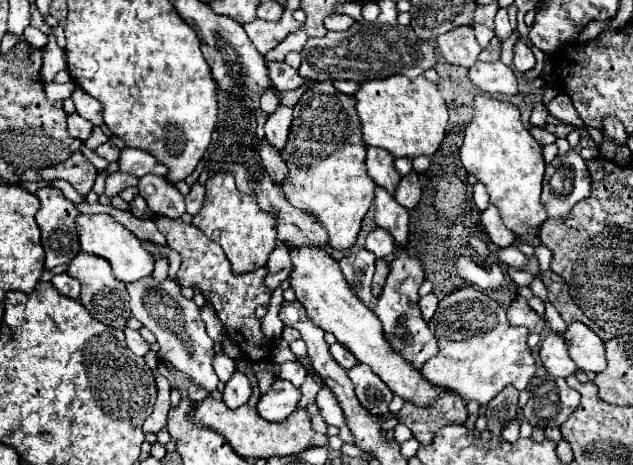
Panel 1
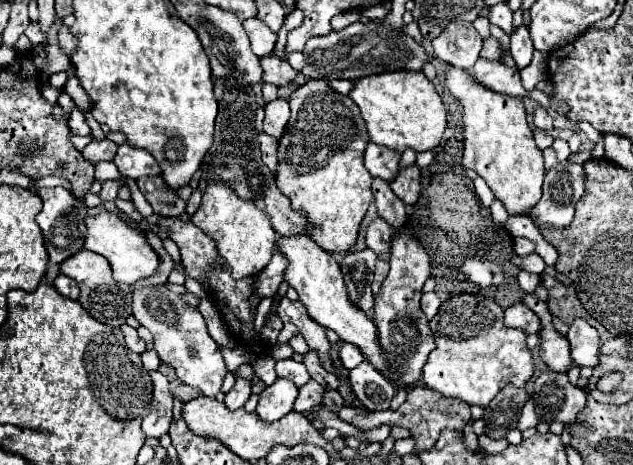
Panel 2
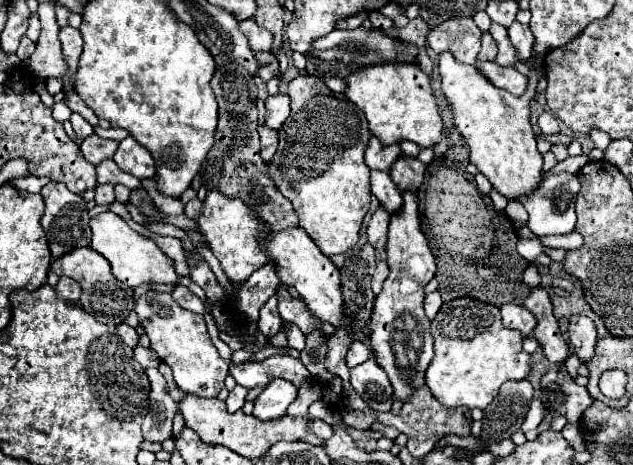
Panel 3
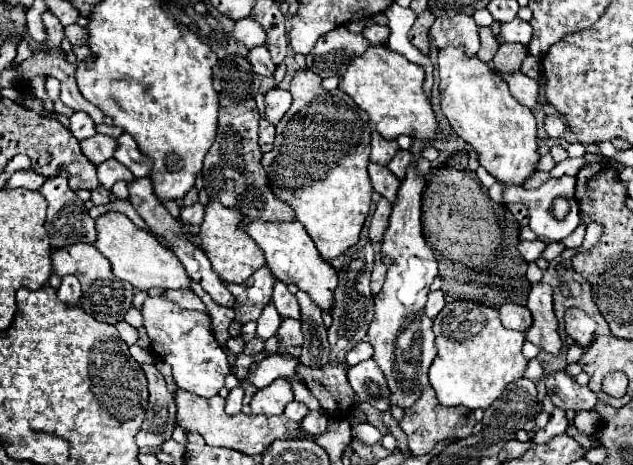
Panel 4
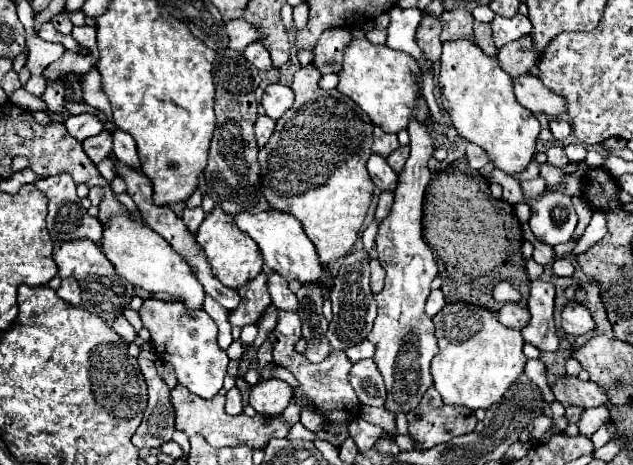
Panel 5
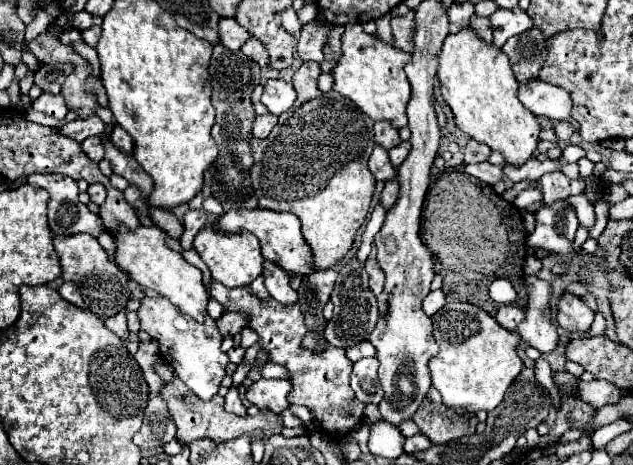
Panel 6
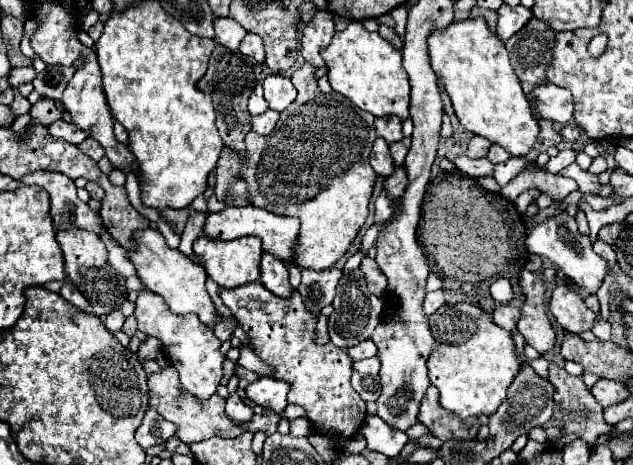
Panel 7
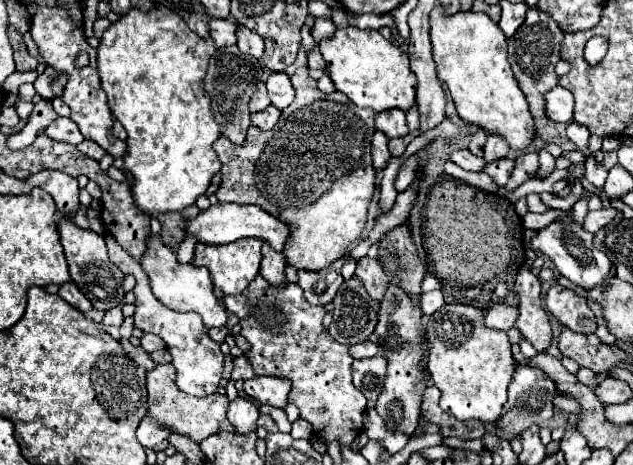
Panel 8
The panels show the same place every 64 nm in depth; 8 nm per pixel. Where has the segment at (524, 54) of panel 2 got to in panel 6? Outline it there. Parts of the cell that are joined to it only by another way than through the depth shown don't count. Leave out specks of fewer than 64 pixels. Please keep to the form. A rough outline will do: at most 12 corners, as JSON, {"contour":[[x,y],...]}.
{"contour":[[518,6],[490,16],[494,44],[532,28],[532,18]]}

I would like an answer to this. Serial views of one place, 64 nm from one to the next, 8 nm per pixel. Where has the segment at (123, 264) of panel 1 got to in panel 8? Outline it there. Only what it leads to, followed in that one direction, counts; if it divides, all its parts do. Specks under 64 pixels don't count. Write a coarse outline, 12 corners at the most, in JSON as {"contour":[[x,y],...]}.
{"contour":[[150,236],[142,268],[166,306],[226,326],[208,268],[178,264]]}

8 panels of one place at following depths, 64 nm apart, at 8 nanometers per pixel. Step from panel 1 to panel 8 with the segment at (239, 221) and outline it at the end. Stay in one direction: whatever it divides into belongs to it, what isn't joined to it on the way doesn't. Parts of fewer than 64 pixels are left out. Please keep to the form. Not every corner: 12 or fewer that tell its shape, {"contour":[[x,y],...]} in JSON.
{"contour":[[258,238],[196,244],[192,262],[210,270],[224,296],[258,276]]}

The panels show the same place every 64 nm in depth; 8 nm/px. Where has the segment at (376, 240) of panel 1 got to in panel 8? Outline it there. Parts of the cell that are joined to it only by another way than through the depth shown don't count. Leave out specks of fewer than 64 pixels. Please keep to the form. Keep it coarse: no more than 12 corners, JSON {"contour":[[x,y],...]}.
{"contour":[[418,154],[410,156],[396,178],[396,190],[404,192],[420,168]]}

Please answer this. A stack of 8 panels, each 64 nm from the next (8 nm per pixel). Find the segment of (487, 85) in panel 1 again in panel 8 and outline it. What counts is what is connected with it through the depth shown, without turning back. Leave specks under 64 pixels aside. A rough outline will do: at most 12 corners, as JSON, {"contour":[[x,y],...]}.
{"contour":[[562,86],[546,94],[552,122],[572,122],[574,96]]}

